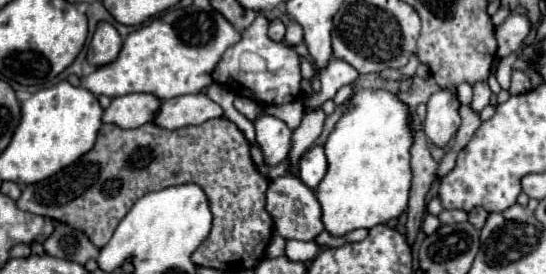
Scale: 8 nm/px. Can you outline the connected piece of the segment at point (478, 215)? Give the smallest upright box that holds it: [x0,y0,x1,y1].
[468,207,488,229]

